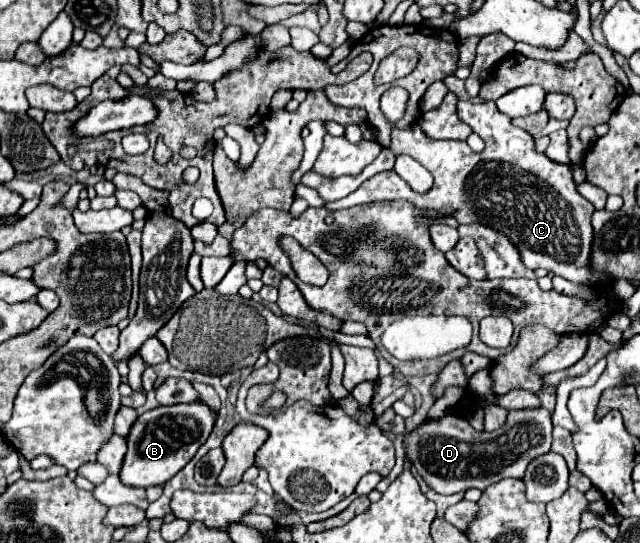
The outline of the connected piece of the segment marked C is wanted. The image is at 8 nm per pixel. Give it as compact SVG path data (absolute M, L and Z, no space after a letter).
M459 102L459 118L473 128L485 142L483 152L471 152L467 142L435 142L429 140L419 124L411 124L405 130L393 128L393 150L417 158L435 178L429 192L415 192L395 172L379 172L365 180L349 196L327 202L329 212L351 208L357 204L379 200L407 200L419 210L433 210L443 216L453 216L459 224L485 224L505 234L521 254L521 262L535 270L547 268L555 276L569 282L597 280L589 270L591 254L591 208L589 200L583 200L575 190L573 164L559 164L549 160L543 152L535 150L535 140L521 128L511 124L511 118L497 110L495 102Z

